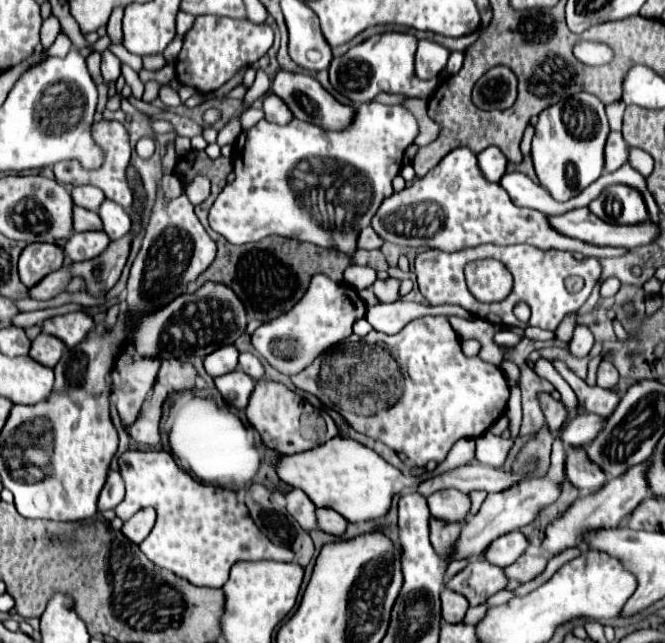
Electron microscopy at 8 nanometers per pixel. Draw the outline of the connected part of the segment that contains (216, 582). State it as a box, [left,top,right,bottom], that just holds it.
[115,451,293,587]

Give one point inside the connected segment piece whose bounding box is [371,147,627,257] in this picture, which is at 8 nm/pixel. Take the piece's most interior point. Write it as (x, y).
(452, 208)

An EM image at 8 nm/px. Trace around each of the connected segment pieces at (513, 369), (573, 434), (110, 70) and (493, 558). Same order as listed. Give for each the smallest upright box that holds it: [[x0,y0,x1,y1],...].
[[501,361,519,387],[561,413,607,447],[101,49,121,83],[483,533,527,567]]

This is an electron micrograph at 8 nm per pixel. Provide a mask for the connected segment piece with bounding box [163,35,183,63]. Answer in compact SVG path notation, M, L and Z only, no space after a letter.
M177 35L177 37L167 45L167 49L165 49L165 53L163 53L163 57L165 57L167 63L173 63L173 61L177 59L177 55L179 55L179 51L181 51L181 43L183 43L183 39Z

